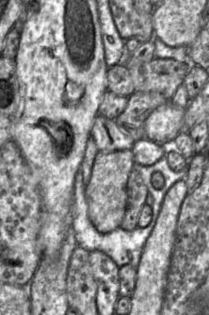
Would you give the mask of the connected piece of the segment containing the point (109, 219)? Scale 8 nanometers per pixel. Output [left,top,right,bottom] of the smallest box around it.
[86,150,134,234]

